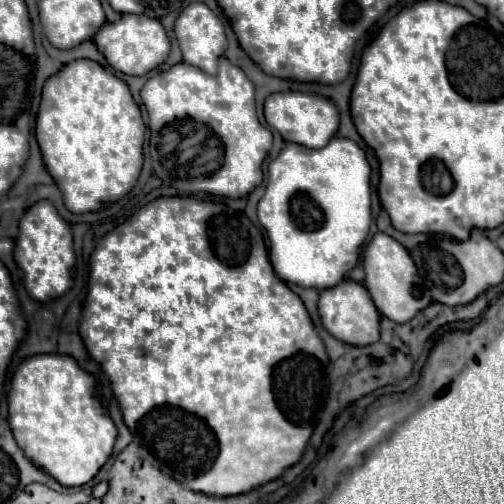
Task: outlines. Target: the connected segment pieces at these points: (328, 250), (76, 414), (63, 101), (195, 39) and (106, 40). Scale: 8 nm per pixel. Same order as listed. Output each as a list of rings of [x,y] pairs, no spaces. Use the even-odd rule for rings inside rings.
[[[332,138],[324,148],[318,148],[318,150],[310,150],[310,148],[304,148],[300,144],[292,144],[292,142],[286,144],[282,148],[282,152],[278,154],[278,158],[274,158],[268,164],[268,184],[266,184],[264,196],[258,202],[258,220],[260,220],[262,228],[268,234],[268,240],[270,240],[270,260],[272,260],[272,266],[274,266],[276,274],[280,276],[280,280],[294,282],[294,284],[304,286],[304,288],[318,288],[318,290],[332,288],[332,284],[338,284],[340,280],[344,280],[346,272],[356,266],[358,250],[360,250],[362,242],[368,236],[368,228],[370,228],[370,220],[372,220],[372,216],[370,216],[370,164],[366,160],[364,150],[356,142],[352,142],[348,138]]]
[[[38,354],[26,358],[14,372],[8,392],[8,422],[22,452],[52,476],[62,486],[82,486],[90,482],[112,454],[116,440],[116,426],[106,416],[102,404],[94,398],[96,380],[86,374],[72,356],[64,354]]]
[[[72,60],[46,80],[36,116],[36,140],[50,176],[64,196],[64,206],[74,214],[96,212],[102,204],[120,200],[132,190],[142,170],[144,122],[140,108],[136,106],[126,82],[92,60]]]
[[[194,2],[194,4],[188,4],[182,14],[178,16],[176,24],[174,24],[174,32],[176,32],[176,40],[180,44],[180,50],[182,50],[182,60],[186,64],[192,64],[204,72],[208,72],[210,76],[216,74],[216,68],[218,68],[218,56],[224,54],[226,50],[226,34],[224,34],[224,26],[220,22],[220,18],[202,2]]]
[[[122,14],[120,20],[116,20],[112,24],[104,24],[100,28],[100,32],[96,32],[94,44],[116,72],[130,74],[130,76],[142,76],[146,72],[154,70],[156,66],[160,66],[164,62],[164,58],[170,52],[170,40],[166,36],[166,30],[162,28],[162,24],[158,20],[152,20],[148,16]]]

